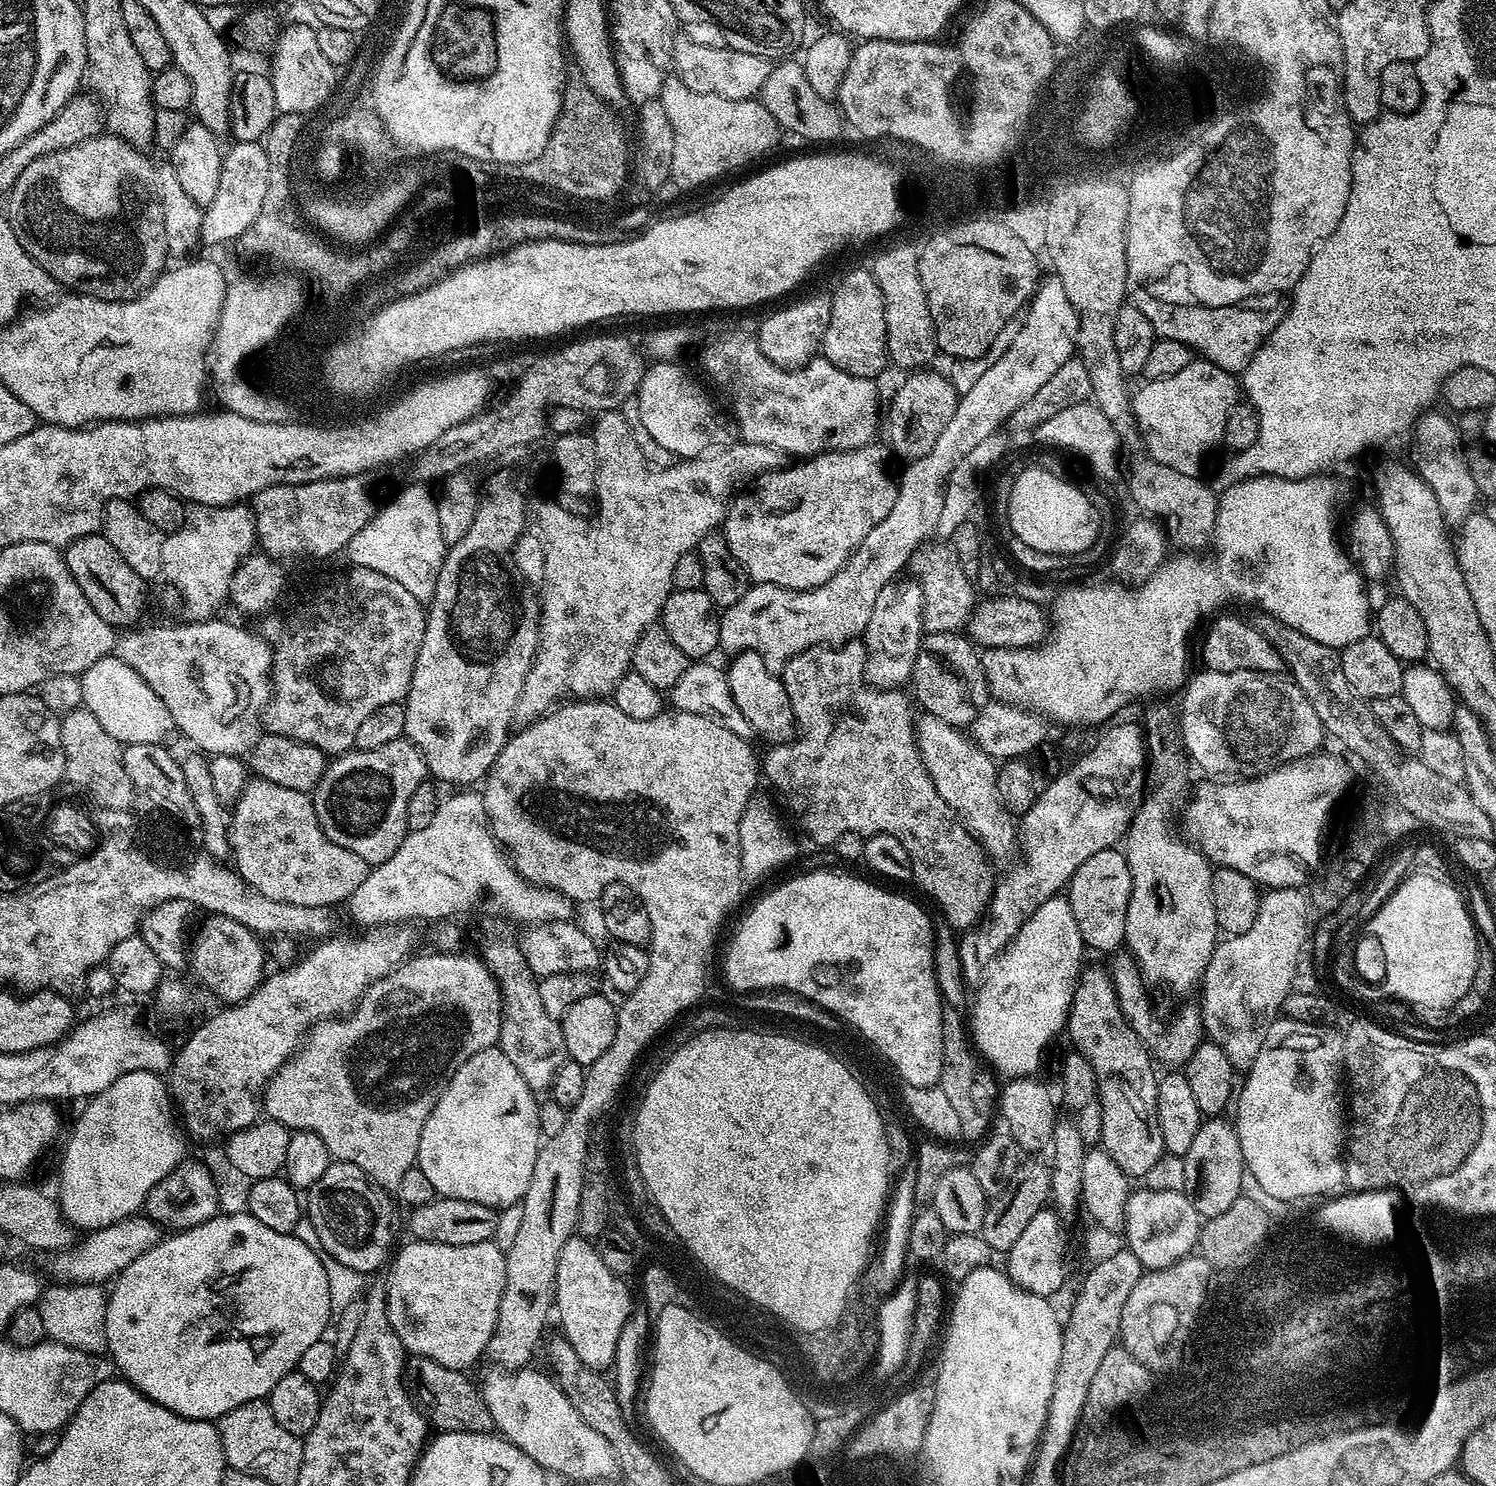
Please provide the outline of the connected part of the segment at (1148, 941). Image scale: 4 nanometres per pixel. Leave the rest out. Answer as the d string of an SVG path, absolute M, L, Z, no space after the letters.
M1164 704L1146 709L1142 731L1146 737L1146 768L1152 773L1147 773L1150 787L1122 841L1132 879L1124 939L1127 951L1140 967L1140 975L1149 985L1161 984L1172 992L1188 992L1201 983L1218 943L1212 897L1214 868L1199 848L1189 843L1178 828L1176 833L1172 825L1172 804L1183 801L1190 792L1187 772L1190 764L1178 739L1173 709L1171 712Z

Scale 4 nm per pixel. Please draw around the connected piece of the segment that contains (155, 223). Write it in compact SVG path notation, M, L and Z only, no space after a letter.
M97 134L89 137L88 140L78 142L77 145L70 146L69 149L58 150L56 153L46 154L45 157L40 157L34 162L30 162L23 170L21 177L14 182L11 192L15 196L66 196L64 200L64 210L68 216L66 224L60 224L58 230L54 232L54 238L58 238L60 242L64 242L66 250L60 256L42 256L38 266L42 266L42 270L46 270L52 277L56 279L57 285L66 287L76 294L85 296L96 296L100 300L135 300L144 295L151 288L152 283L160 276L160 273L165 271L166 262L169 263L170 257L168 247L166 246L166 222L162 222L162 209L159 208L160 203L156 203L156 195L160 191L156 188L156 170L153 161L148 161L145 154L139 147L133 147L120 136L111 134Z

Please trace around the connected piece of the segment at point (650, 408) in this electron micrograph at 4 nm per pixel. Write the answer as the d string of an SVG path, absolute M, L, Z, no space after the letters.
M656 362L653 368L643 373L640 387L635 393L636 408L640 411L638 422L654 438L656 448L673 452L676 458L699 458L713 447L715 440L721 445L733 443L734 432L716 413L704 388L680 365L680 362Z

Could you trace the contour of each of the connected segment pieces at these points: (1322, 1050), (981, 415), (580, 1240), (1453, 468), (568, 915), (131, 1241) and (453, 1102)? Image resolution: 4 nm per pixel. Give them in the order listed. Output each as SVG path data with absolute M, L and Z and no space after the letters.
M1278 1018L1268 1028L1262 1050L1258 1050L1258 1058L1254 1058L1252 1067L1247 1069L1245 1076L1248 1077L1245 1080L1243 1077L1242 1087L1234 1104L1236 1133L1251 1179L1252 1176L1256 1179L1261 1193L1270 1194L1273 1198L1294 1202L1302 1199L1304 1192L1324 1192L1328 1184L1335 1182L1336 1176L1338 1180L1336 1151L1339 1148L1341 1151L1346 1140L1346 1124L1341 1119L1344 1050L1341 1037L1337 1033L1335 1036L1332 1030L1323 1024Z
M1055 278L1041 279L1023 313L1018 334L1010 342L1006 354L1002 354L1002 358L992 363L990 370L986 370L986 374L982 374L982 378L974 382L974 387L966 390L957 399L954 414L950 422L946 422L946 430L938 434L938 442L934 442L930 454L911 461L905 467L908 469L901 474L900 480L898 476L896 501L894 506L890 506L890 514L886 514L886 518L882 518L882 522L878 522L878 526L874 526L870 534L866 534L866 538L857 546L847 564L839 568L822 586L807 588L804 592L795 592L773 584L753 583L748 591L742 594L742 598L734 602L734 606L723 609L719 617L719 647L725 648L728 654L749 650L757 652L770 671L780 674L790 662L790 658L802 654L807 648L839 646L846 640L859 637L867 626L870 614L873 613L878 594L886 585L897 579L896 575L906 568L913 557L913 552L928 540L927 536L931 537L935 533L938 514L942 514L944 487L948 484L948 475L952 473L954 466L958 466L958 462L962 462L962 458L966 458L966 454L970 454L970 450L974 450L974 446L979 446L985 438L997 435L999 428L996 427L999 424L1007 425L1012 419L1012 412L1018 410L1022 402L1034 398L1034 394L1038 394L1038 390L1042 390L1042 386L1050 382L1050 377L1067 360L1077 355L1076 339L1079 325L1078 314L1074 306L1070 306L1066 290L1062 290L1062 282Z
M575 1235L573 1239L562 1246L560 1265L556 1275L556 1304L558 1316L560 1312L560 1324L563 1335L567 1336L570 1346L578 1350L578 1358L584 1360L586 1366L597 1370L608 1370L616 1362L616 1336L622 1334L625 1315L633 1311L632 1292L624 1288L625 1281L617 1278L613 1272L606 1270L606 1262L602 1262L602 1254L598 1254L595 1243L591 1239L581 1235Z
M1432 410L1421 411L1410 429L1410 436L1413 436L1411 463L1424 484L1434 490L1434 498L1438 498L1444 523L1449 529L1456 530L1456 527L1459 529L1469 523L1468 515L1472 512L1472 503L1478 500L1478 493L1474 478L1470 478L1465 457L1460 457L1460 436L1455 426L1442 413L1428 411Z
M460 790L457 796L441 799L438 810L434 814L434 819L430 821L430 826L426 826L423 830L411 830L405 836L404 841L398 846L398 850L394 850L394 854L390 854L390 858L386 858L386 862L375 865L369 871L366 882L362 882L362 886L358 886L358 890L354 890L354 894L346 901L346 909L352 916L456 916L459 912L467 910L471 904L479 902L483 896L488 896L488 900L497 908L497 913L503 914L508 920L519 922L524 926L535 926L537 924L549 924L555 920L572 920L573 901L567 900L560 892L554 891L552 888L541 888L539 884L534 884L530 880L524 879L519 872L516 871L516 865L512 863L507 852L504 851L499 840L492 835L492 829L488 827L488 816L484 812L484 801L479 795L476 796L472 790Z
M137 1214L105 1228L97 1228L87 1236L90 1237L81 1244L79 1241L71 1250L55 1253L51 1257L52 1272L57 1276L57 1281L69 1284L103 1285L104 1280L111 1281L119 1276L122 1270L126 1270L126 1266L135 1264L146 1250L159 1244L162 1239L162 1229L159 1224L148 1219L147 1215Z
M496 1048L482 1050L480 1055L470 1058L450 1078L450 1082L444 1087L444 1093L438 1098L434 1110L430 1110L430 1118L426 1118L426 1126L422 1126L422 1138L418 1142L418 1154L416 1155L417 1165L430 1178L430 1186L434 1186L437 1197L449 1200L469 1200L485 1204L497 1210L503 1210L511 1204L519 1204L524 1199L526 1190L530 1186L530 1178L534 1174L534 1162L538 1158L542 1147L542 1137L540 1135L540 1123L538 1122L538 1103L537 1093L532 1091L530 1086L526 1086L526 1078L518 1074L518 1069L511 1065L510 1059L498 1054Z

